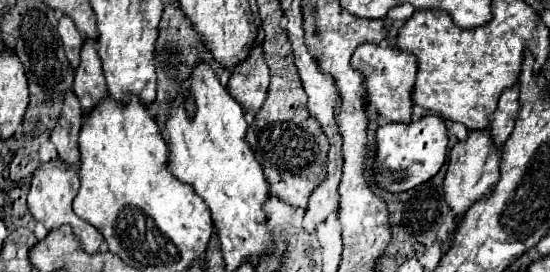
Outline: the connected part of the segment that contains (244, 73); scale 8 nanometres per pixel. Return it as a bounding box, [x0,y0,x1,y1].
[228,46,270,114]

